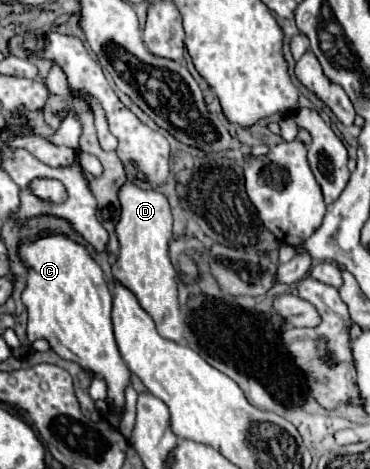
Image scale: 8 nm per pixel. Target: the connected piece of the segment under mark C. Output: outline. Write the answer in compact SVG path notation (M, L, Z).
M44 230L38 234L36 242L18 246L18 258L28 270L26 288L22 292L22 302L28 310L28 340L46 338L58 356L104 378L108 384L106 402L124 410L124 388L130 382L130 370L118 352L112 334L112 294L108 282L88 248L62 232Z

